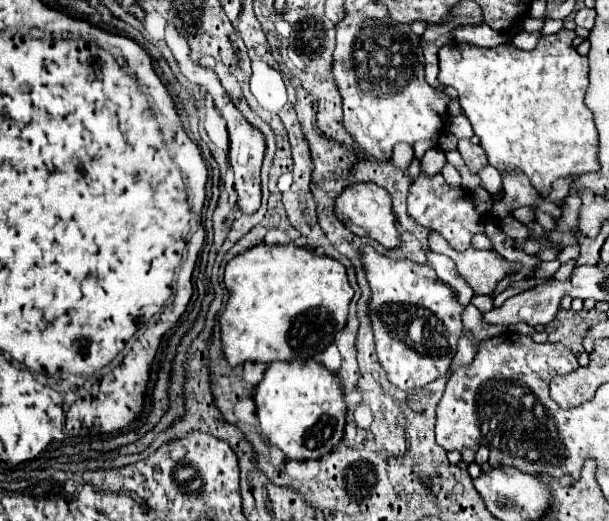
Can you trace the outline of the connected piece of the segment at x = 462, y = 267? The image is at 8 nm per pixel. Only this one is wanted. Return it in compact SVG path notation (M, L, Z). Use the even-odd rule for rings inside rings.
M430 231L428 247L430 251L448 255L456 263L458 273L476 293L492 293L502 277L508 277L510 273L518 273L522 269L520 263L506 261L492 249L476 249L470 245L466 251L454 251L446 243L446 239L438 235L438 231Z

